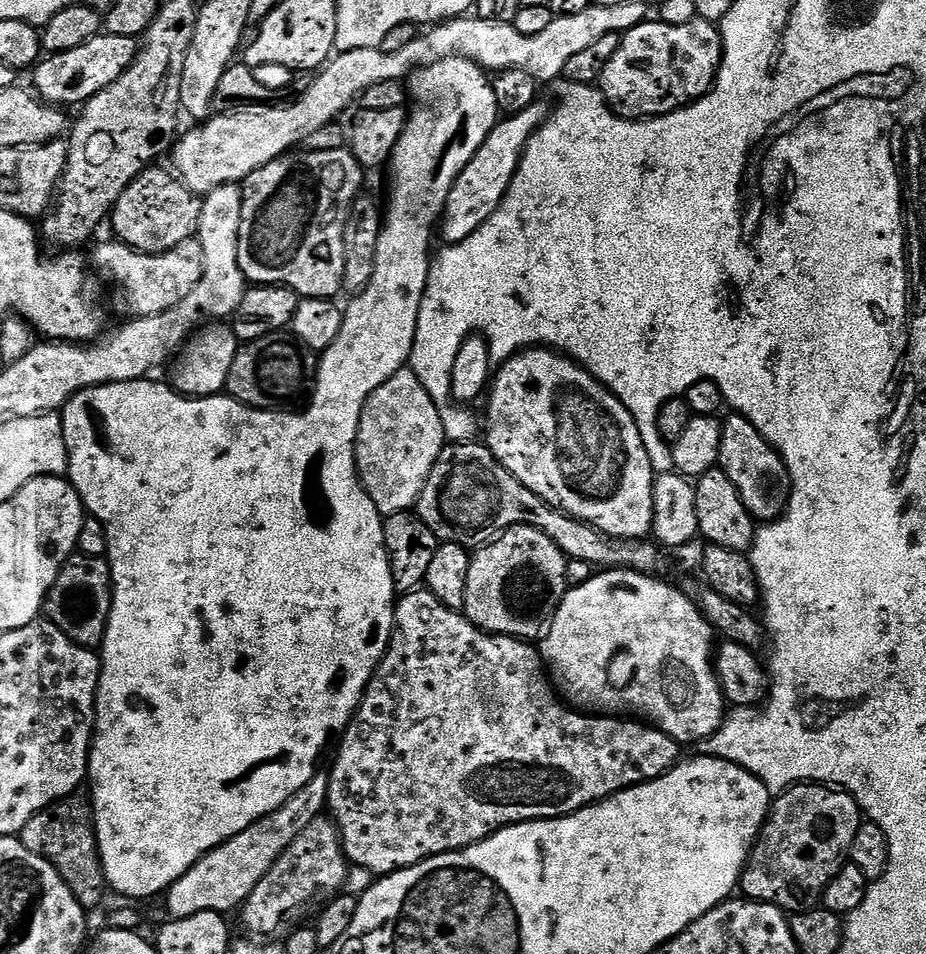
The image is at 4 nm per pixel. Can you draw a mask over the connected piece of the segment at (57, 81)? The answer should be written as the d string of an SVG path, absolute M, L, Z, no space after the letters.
M104 32L74 50L45 55L31 69L31 87L46 104L82 106L87 100L94 98L94 94L106 90L110 82L118 82L118 78L122 78L124 71L132 65L140 52L140 45L141 41L137 38L121 38L119 34Z

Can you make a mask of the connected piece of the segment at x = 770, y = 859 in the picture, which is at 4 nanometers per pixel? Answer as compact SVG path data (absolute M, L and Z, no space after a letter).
M805 782L784 789L771 801L768 819L764 822L760 837L756 839L748 863L740 873L739 891L747 899L778 906L785 914L809 912L823 901L826 886L830 886L830 878L834 878L834 874L838 874L838 870L849 863L848 851L861 823L860 804L855 796L839 787Z

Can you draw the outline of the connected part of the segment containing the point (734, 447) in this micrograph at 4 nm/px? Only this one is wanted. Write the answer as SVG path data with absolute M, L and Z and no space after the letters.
M729 415L729 420L723 421L722 450L720 451L719 471L734 482L734 490L742 498L746 510L757 522L779 520L788 508L788 500L792 497L792 479L788 467L780 453L772 447L759 430L745 416Z

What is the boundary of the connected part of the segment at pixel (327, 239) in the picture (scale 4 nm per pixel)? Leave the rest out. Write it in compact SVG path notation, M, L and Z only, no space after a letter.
M347 147L317 152L296 150L250 173L242 181L244 197L238 230L238 266L245 281L253 285L281 284L293 288L301 298L339 297L344 286L344 223L350 205L361 195L364 176L366 169Z

